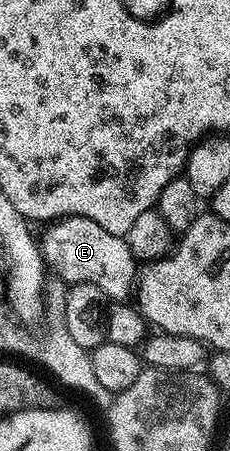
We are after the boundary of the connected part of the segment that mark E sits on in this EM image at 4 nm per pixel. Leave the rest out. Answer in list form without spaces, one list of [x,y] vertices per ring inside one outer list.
[[[60,218],[48,225],[47,230],[41,234],[41,249],[46,269],[51,270],[59,278],[64,278],[64,283],[74,284],[77,282],[88,282],[97,284],[101,292],[111,300],[127,300],[132,297],[133,287],[137,282],[137,261],[131,254],[126,237],[105,232],[101,224],[93,224],[88,218]]]

